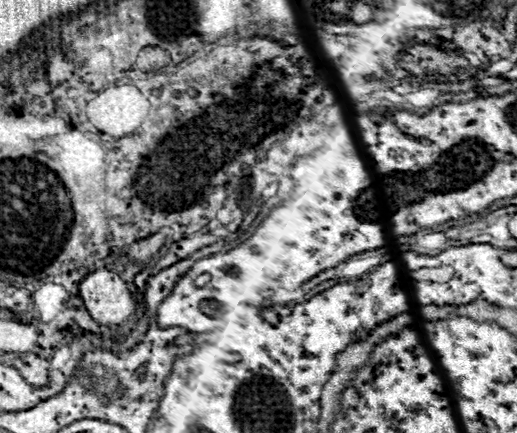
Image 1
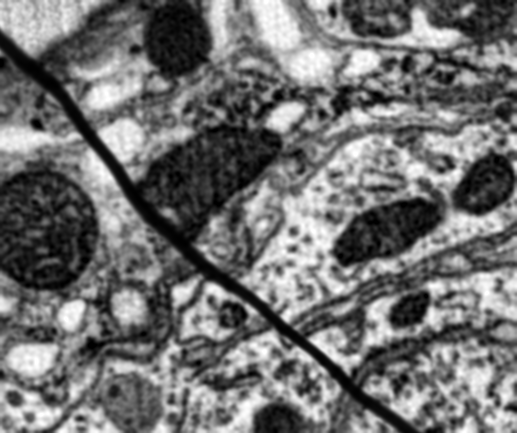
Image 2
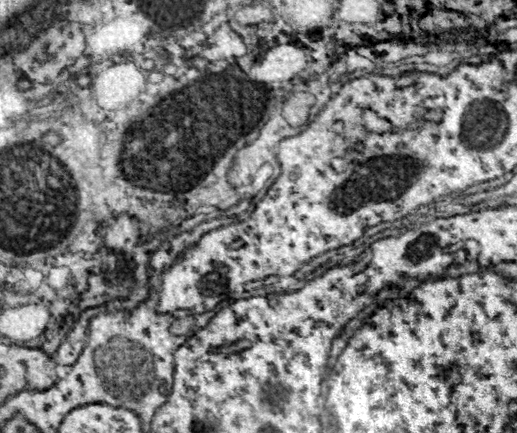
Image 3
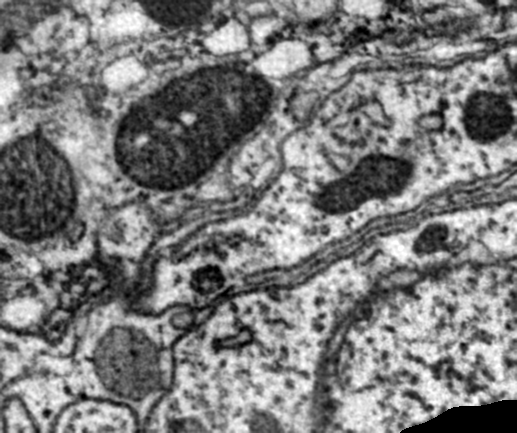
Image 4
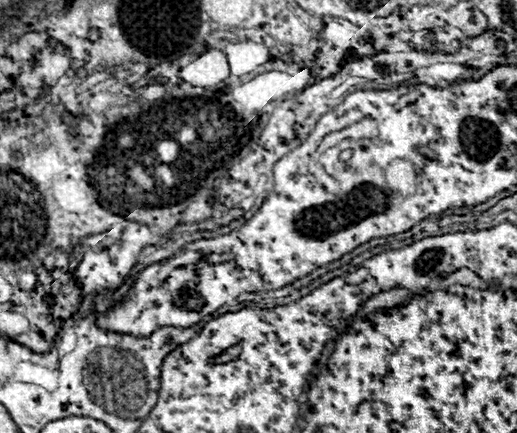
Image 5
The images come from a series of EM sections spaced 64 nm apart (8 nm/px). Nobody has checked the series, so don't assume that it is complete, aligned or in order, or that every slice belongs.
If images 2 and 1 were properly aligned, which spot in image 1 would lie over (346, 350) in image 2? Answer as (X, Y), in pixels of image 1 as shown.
(357, 309)

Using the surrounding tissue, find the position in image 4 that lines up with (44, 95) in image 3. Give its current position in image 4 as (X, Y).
(48, 87)

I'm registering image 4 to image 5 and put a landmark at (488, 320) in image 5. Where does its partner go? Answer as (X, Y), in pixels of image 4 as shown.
(499, 293)

